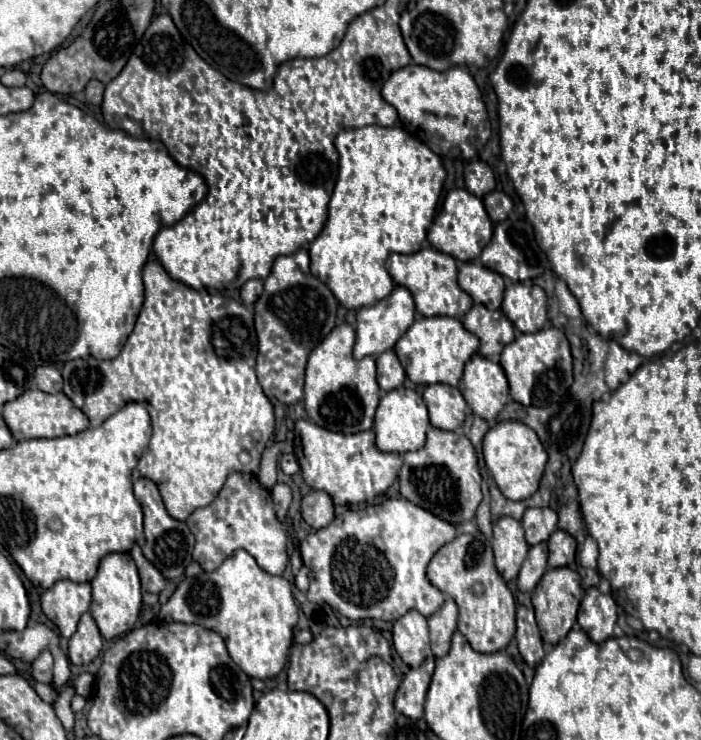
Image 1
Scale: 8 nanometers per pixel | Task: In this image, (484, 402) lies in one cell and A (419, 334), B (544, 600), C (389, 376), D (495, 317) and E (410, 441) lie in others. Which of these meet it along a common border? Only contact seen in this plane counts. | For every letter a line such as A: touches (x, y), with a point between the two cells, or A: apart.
A: touches (464, 368)
B: apart
C: apart
D: touches (487, 357)
E: apart

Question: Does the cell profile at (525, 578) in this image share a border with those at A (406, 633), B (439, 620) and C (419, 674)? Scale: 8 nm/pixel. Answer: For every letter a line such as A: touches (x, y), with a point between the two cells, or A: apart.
A: apart
B: apart
C: apart

